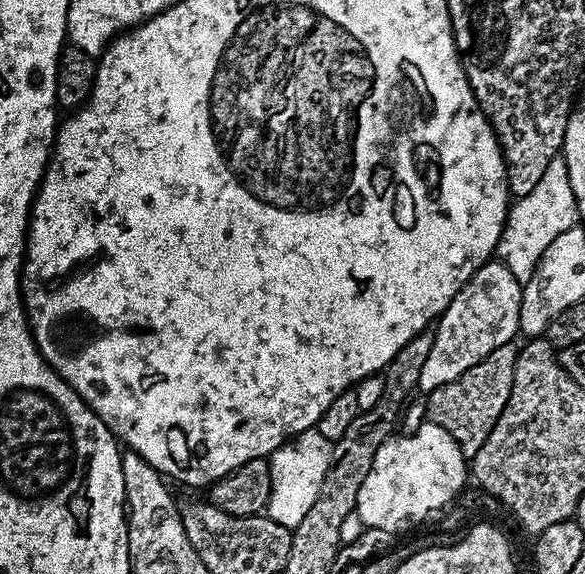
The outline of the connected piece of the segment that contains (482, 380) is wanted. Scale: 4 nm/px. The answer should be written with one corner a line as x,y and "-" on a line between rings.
514,342
500,344
496,352
484,356
484,360
468,368
464,376
425,395
428,421
444,428
444,432
448,432
452,440
456,440
462,455
468,460
473,458
476,452
480,452
480,448
484,448
484,440
488,440
488,432
492,432
496,420
500,420
500,412
504,412
504,404
508,404
518,351
519,347

